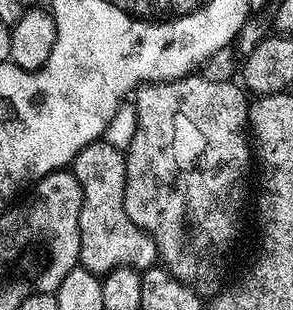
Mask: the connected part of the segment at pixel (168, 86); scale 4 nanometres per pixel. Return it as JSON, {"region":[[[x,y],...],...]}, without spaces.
{"region":[[[201,74],[183,76],[180,80],[164,80],[140,84],[133,93],[133,103],[137,114],[137,134],[133,142],[125,149],[127,177],[125,178],[125,212],[138,228],[144,228],[153,238],[159,251],[162,267],[168,268],[181,282],[200,294],[214,293],[220,287],[219,279],[223,276],[223,252],[231,248],[235,240],[235,231],[239,228],[239,203],[243,200],[243,179],[247,176],[247,167],[253,164],[253,148],[249,143],[249,125],[247,123],[248,97],[238,83],[209,82]]]}

